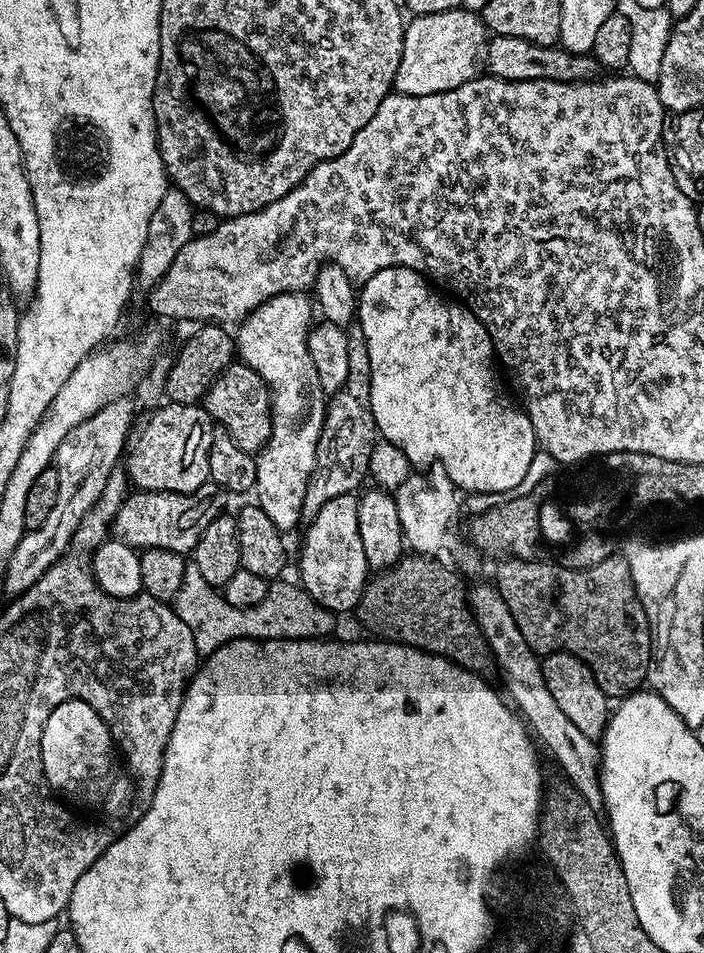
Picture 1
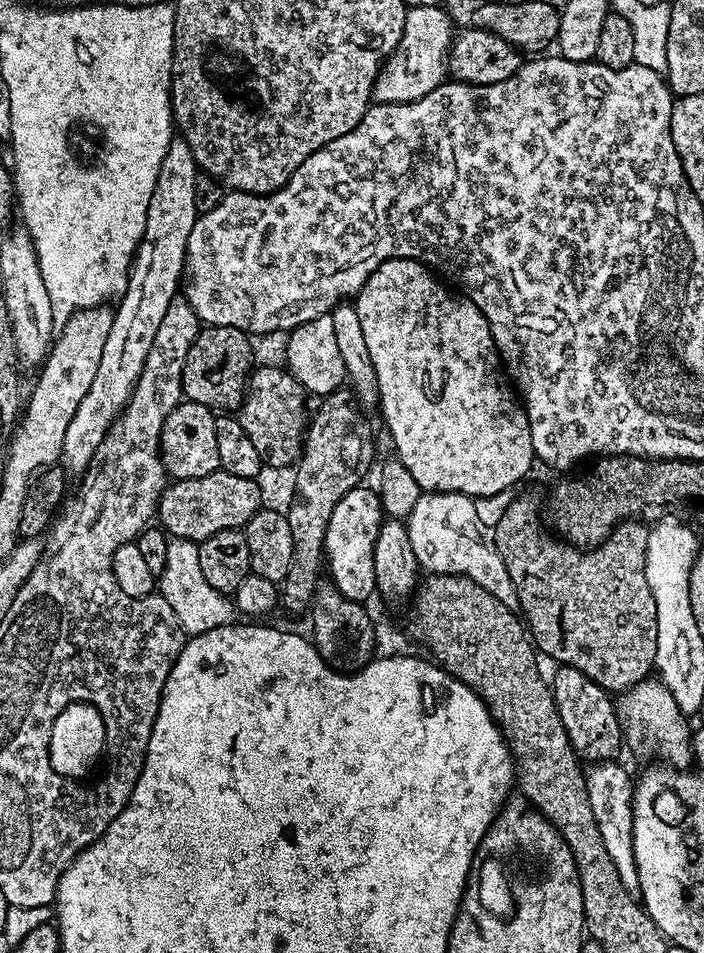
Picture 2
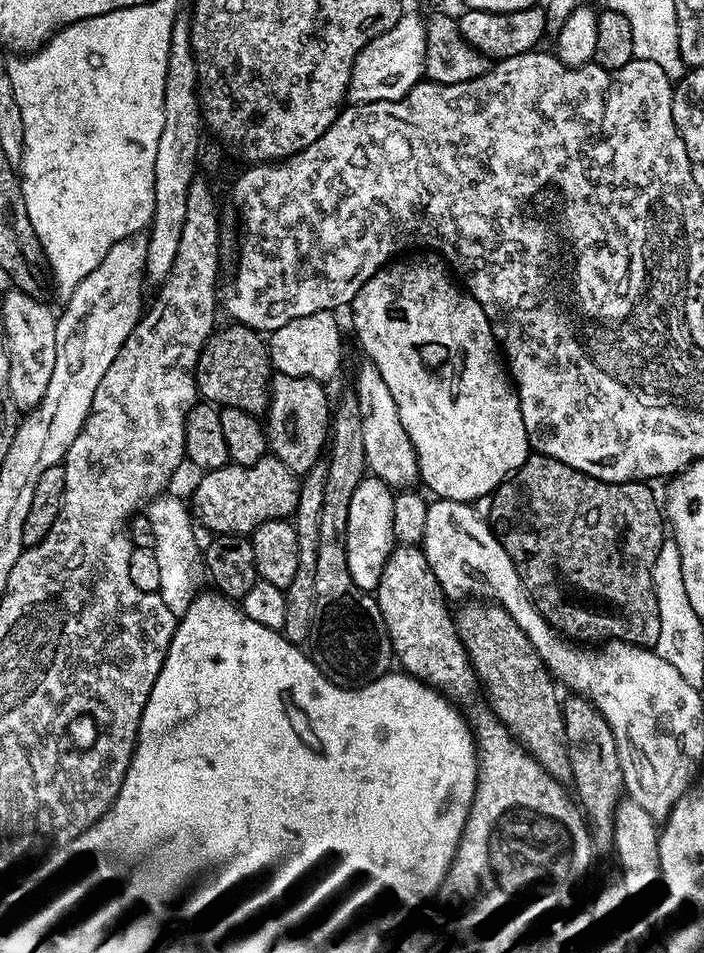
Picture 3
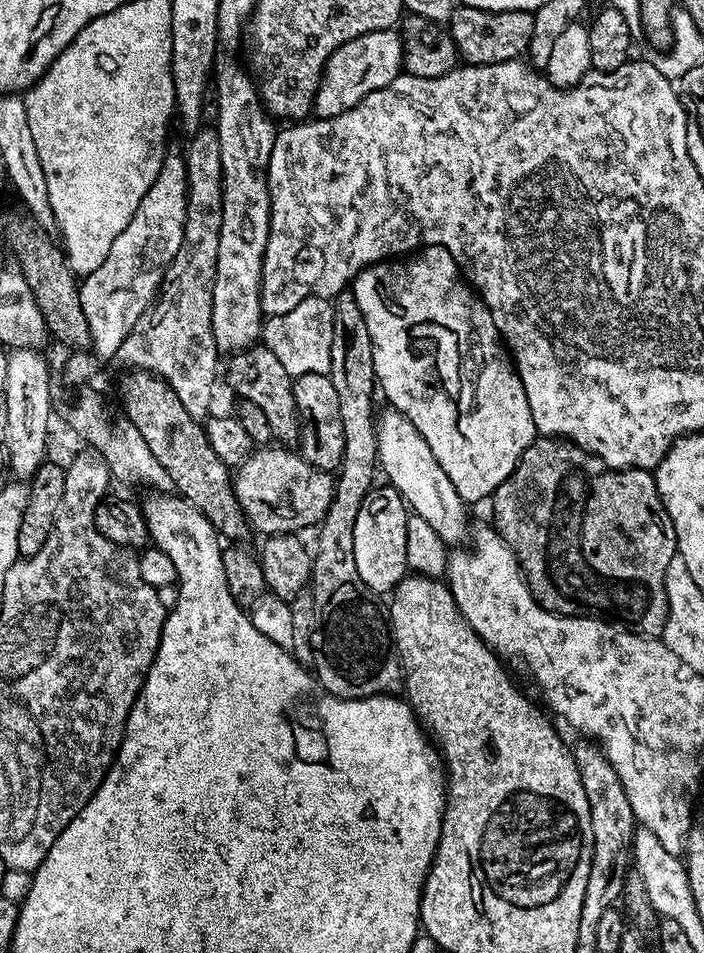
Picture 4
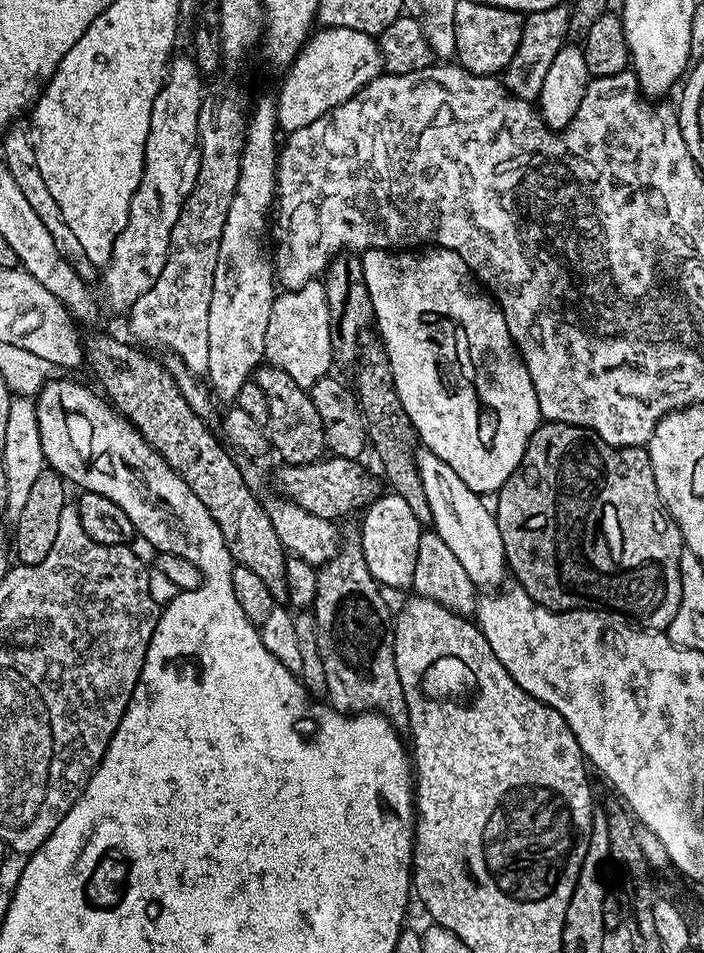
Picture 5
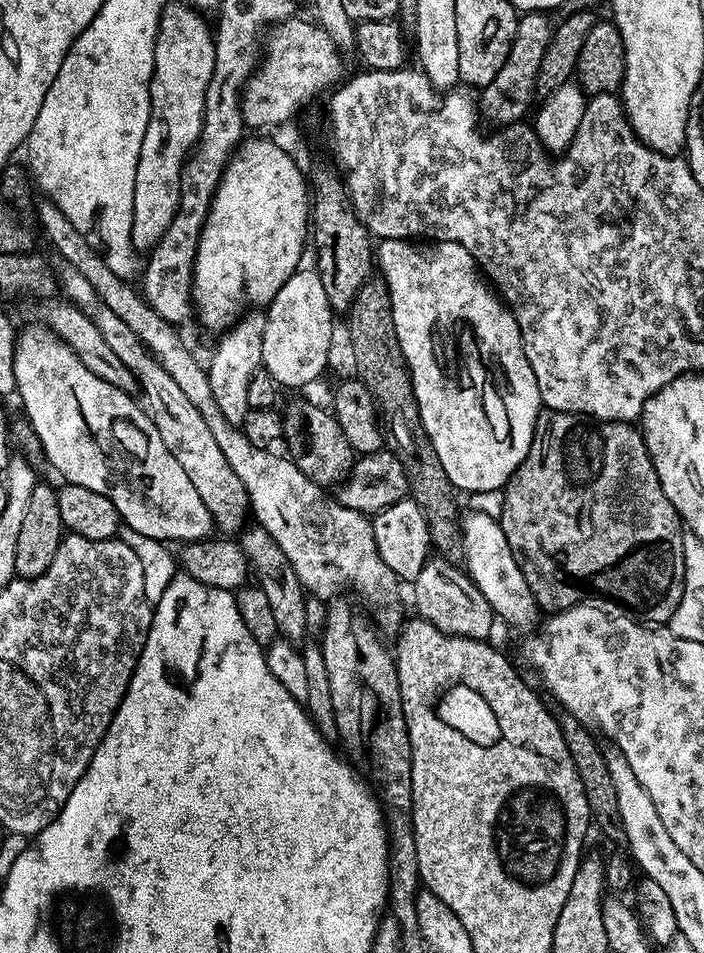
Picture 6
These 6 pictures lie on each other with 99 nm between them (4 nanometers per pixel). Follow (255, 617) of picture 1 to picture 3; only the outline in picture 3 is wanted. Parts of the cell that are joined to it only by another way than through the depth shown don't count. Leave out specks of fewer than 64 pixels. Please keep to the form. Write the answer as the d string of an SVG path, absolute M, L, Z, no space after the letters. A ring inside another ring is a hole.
M168 495L151 497L146 504L146 515L153 526L156 539L156 545L151 551L158 562L160 597L162 602L166 602L166 606L170 606L170 610L179 618L192 605L193 598L198 595L196 576L192 573L191 562L188 561L194 559L195 556L197 559L198 544L196 548L196 532L192 529L193 517L190 515L189 505L187 503L184 505L176 496ZM188 512L190 517L188 517Z

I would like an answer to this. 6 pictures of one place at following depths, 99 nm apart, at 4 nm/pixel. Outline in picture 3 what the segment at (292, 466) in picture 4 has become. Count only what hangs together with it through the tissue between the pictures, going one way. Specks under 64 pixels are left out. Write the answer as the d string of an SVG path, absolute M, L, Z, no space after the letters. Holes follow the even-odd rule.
M271 454L263 455L252 465L229 462L222 468L205 471L201 476L204 477L197 482L191 503L198 520L200 515L201 522L212 534L251 534L263 523L291 517L298 506L301 481L297 473L291 472Z

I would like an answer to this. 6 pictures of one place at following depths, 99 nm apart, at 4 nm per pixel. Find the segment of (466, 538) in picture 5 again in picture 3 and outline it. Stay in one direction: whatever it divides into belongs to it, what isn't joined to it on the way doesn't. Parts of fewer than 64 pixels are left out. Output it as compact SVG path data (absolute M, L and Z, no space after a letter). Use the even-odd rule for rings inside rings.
M370 362L356 372L356 389L354 395L362 414L362 440L366 446L367 471L386 482L393 490L408 490L412 483L420 480L420 467L414 446L406 434L406 426L402 426L402 418L398 418L398 406L394 402L394 394L382 382L382 374L378 374L378 366Z

